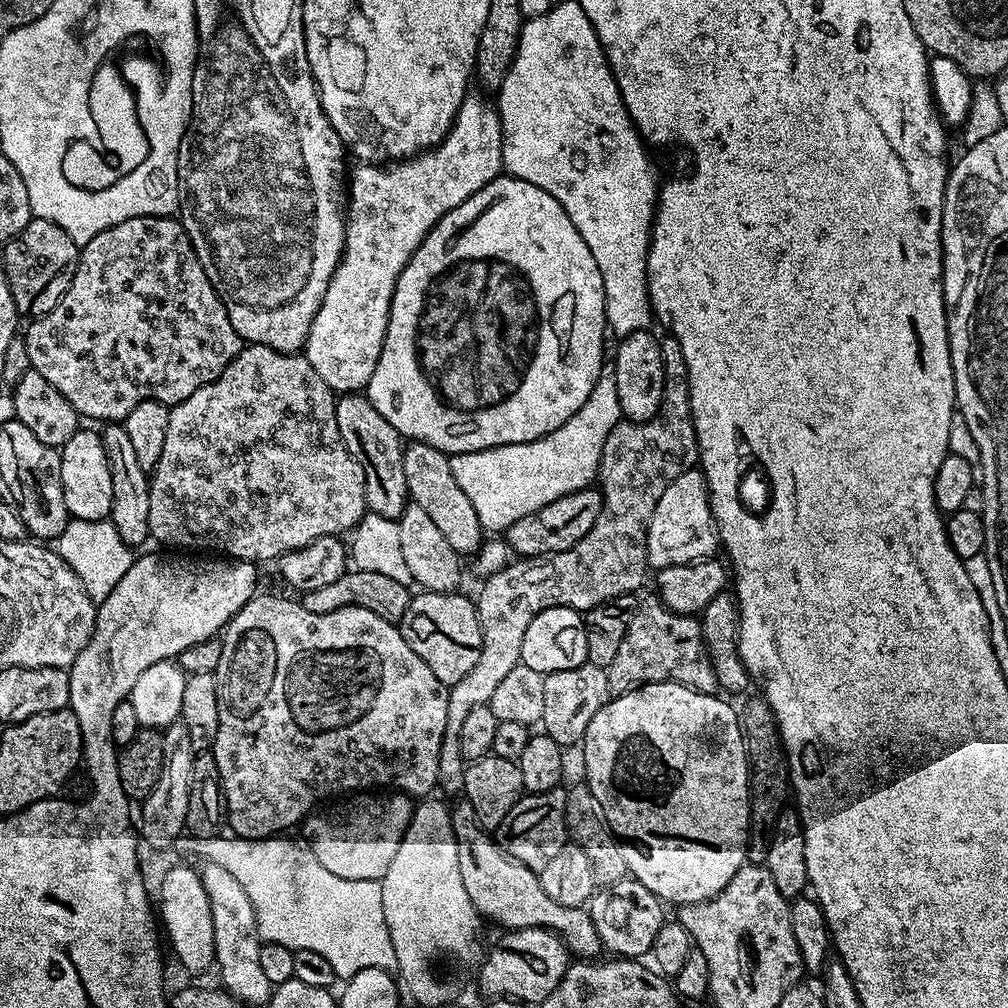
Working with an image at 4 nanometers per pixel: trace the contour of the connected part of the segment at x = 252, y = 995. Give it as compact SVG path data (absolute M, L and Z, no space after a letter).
M204 862L204 865L199 865L198 871L202 878L202 887L206 890L206 898L210 898L210 918L214 921L214 950L216 951L214 968L215 971L220 971L221 981L219 980L219 983L224 991L241 1000L245 1006L267 1005L274 986L266 979L266 974L262 974L260 955L258 955L262 941L258 934L254 906L250 906L250 897L246 894L245 888L238 883L238 878L234 878L234 874L230 874L230 870L211 862Z

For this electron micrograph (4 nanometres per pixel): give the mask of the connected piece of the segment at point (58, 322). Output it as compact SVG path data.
M139 216L138 218L126 218L126 222L118 222L102 234L94 234L90 242L86 242L79 249L76 263L71 269L72 281L68 289L60 296L60 301L49 312L44 312L32 325L28 332L23 333L26 342L26 354L30 354L32 363L31 371L42 374L70 406L74 406L77 417L88 420L100 420L99 422L122 422L138 402L157 400L169 406L181 404L194 390L214 382L230 366L230 362L239 353L242 347L240 335L230 326L230 314L226 314L226 306L216 295L210 278L206 278L206 270L202 270L202 262L198 262L198 254L194 254L194 246L186 234L186 230L180 224L179 219L170 216Z

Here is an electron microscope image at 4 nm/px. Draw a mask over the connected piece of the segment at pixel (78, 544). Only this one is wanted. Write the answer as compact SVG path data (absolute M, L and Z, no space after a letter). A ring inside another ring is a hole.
M69 519L54 544L55 551L74 570L74 574L82 582L86 594L94 601L102 601L122 582L122 574L130 570L134 559L133 549L122 538L118 538L118 530L114 530L111 519L77 520Z

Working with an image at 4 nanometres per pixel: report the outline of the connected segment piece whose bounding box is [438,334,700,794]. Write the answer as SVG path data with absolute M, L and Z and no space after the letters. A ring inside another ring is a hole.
M668 334L660 340L660 349L662 350L662 370L664 371L664 393L662 394L660 409L658 410L658 414L654 414L654 418L650 418L646 422L638 422L636 424L632 420L621 419L620 423L614 426L614 430L610 430L610 436L606 438L606 446L602 446L602 458L600 459L600 470L598 473L598 491L600 495L604 497L604 505L600 508L600 513L594 522L594 526L590 526L590 534L586 534L586 538L574 542L574 546L570 546L570 550L562 550L561 552L550 554L549 556L526 556L513 559L502 570L498 570L498 574L487 577L487 579L481 583L484 585L481 586L480 593L474 596L478 622L482 626L482 650L478 654L478 662L474 662L474 670L470 670L470 674L466 674L466 678L462 678L462 682L458 682L448 688L446 734L442 738L442 754L438 754L438 774L440 775L438 784L441 789L444 787L448 792L456 792L456 794L463 793L466 761L462 758L462 749L460 743L458 743L458 734L462 731L462 721L470 715L470 710L474 710L474 706L487 704L488 699L494 694L494 690L502 683L502 678L506 678L506 674L510 674L510 670L514 670L514 666L520 664L522 638L526 634L526 626L530 626L530 622L534 622L534 618L538 614L542 614L542 610L546 610L547 608L567 606L583 614L587 612L589 608L598 606L602 602L606 602L615 596L627 596L629 594L639 593L639 588L644 584L644 571L649 571L650 568L648 562L648 527L650 526L650 518L654 514L654 506L658 502L658 498L662 498L662 493L666 491L666 486L670 486L670 482L674 482L674 478L678 478L678 474L682 474L686 469L697 467L700 459L700 443L696 440L696 431L694 430L694 422L692 421L690 386L688 385L688 375L686 374L686 358L682 358L682 346L678 346L678 342L674 337Z

